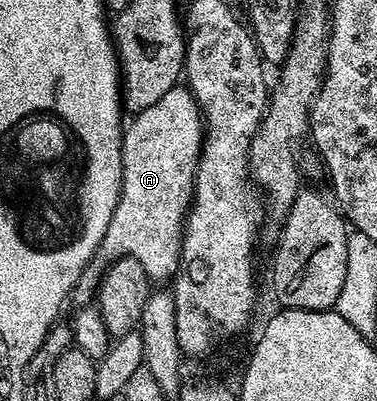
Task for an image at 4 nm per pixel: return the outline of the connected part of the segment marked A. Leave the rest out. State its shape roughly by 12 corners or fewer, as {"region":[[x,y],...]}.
{"region":[[174,87],[121,134],[119,203],[71,301],[139,259],[150,282],[181,263],[203,140]]}

